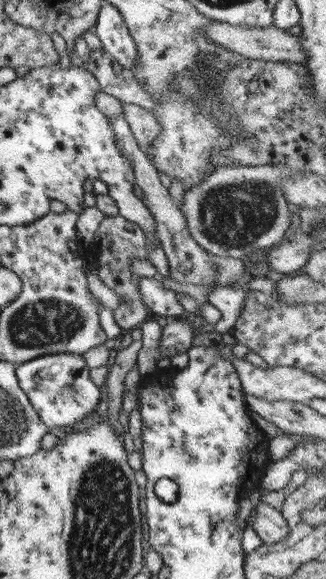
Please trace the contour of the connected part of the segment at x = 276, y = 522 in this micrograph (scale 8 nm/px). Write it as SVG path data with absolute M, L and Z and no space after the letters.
M259 502L255 507L257 511L251 528L262 544L273 544L283 540L288 535L288 526L282 514L265 503Z

